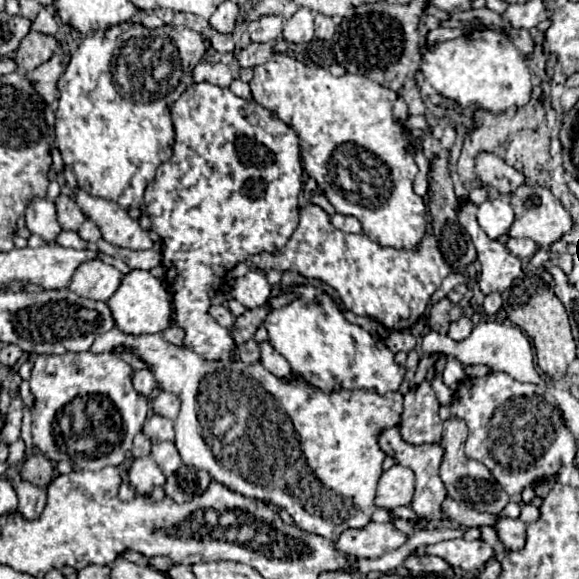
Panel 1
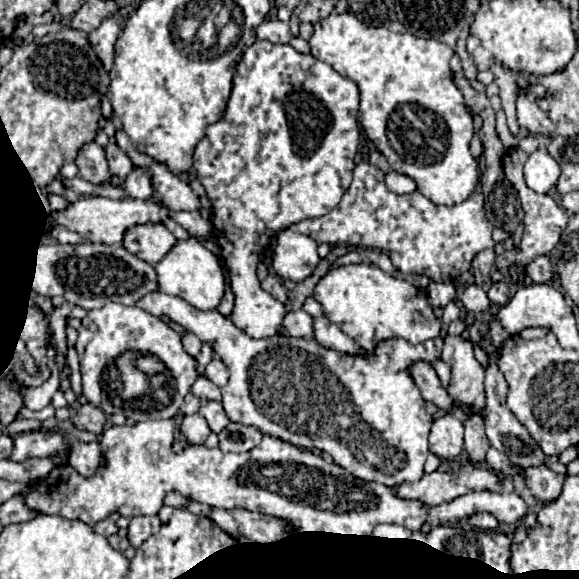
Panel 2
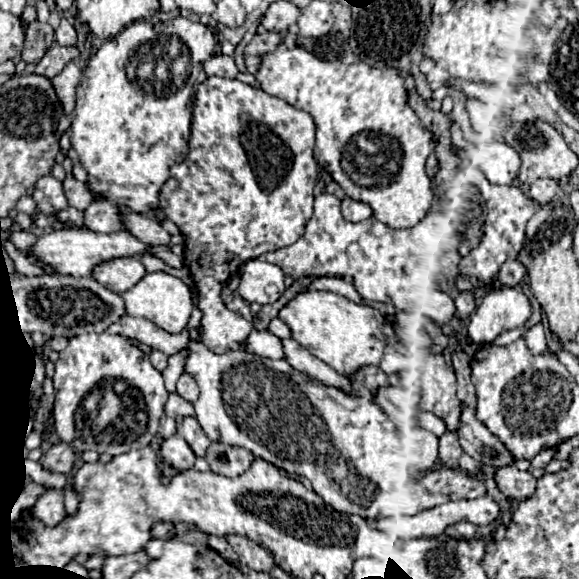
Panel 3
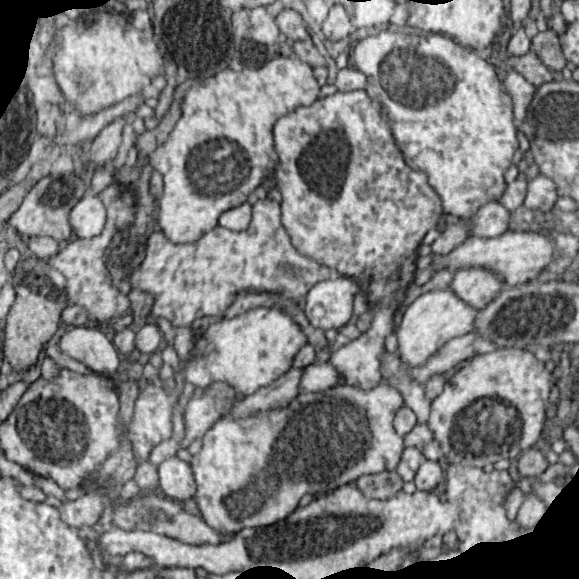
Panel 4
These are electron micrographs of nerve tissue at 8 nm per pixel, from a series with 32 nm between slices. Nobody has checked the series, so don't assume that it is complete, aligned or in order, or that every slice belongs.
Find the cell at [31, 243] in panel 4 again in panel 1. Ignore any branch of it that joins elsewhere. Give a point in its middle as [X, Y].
[525, 249]

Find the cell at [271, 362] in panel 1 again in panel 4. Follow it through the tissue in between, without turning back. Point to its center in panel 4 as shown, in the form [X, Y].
[277, 396]

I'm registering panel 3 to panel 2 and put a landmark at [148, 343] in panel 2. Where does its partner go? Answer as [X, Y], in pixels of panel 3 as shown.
[122, 368]

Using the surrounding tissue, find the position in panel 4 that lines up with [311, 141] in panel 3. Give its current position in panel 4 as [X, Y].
[278, 147]

